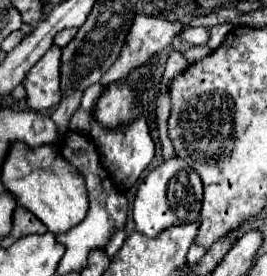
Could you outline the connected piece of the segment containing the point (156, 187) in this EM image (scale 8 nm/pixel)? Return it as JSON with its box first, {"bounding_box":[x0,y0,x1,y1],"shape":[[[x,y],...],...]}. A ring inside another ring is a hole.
{"bounding_box":[134,158,190,238],"shape":[[[170,158],[162,162],[158,168],[154,168],[138,186],[136,200],[134,200],[134,222],[136,230],[142,234],[154,238],[162,230],[182,224],[176,210],[172,208],[168,200],[168,188],[174,182],[174,178],[184,172],[184,168],[190,168],[180,158]]]}

